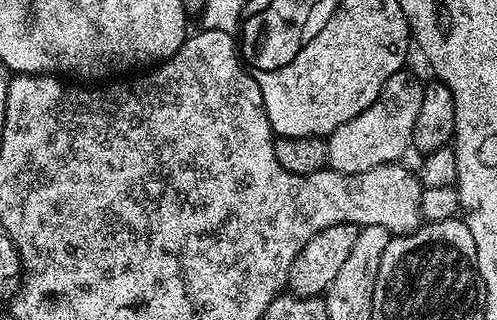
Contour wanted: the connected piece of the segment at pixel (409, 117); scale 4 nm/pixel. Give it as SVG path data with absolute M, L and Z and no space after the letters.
M409 71L390 75L380 92L380 98L366 111L354 115L342 127L328 134L327 168L339 173L361 173L370 171L379 165L391 165L399 162L404 152L409 152L414 135L414 122L418 119L418 110L422 108L422 91L425 82L419 81Z

